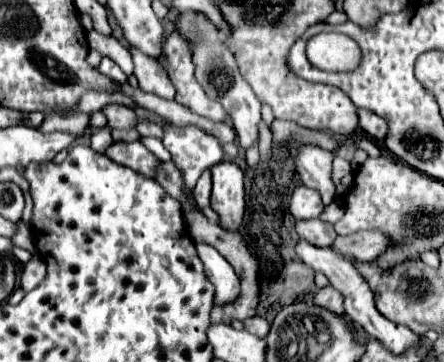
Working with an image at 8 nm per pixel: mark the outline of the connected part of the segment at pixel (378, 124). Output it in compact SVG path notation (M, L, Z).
M359 110L359 126L369 134L373 136L375 140L383 140L387 136L387 122L385 118L373 114L371 110Z

